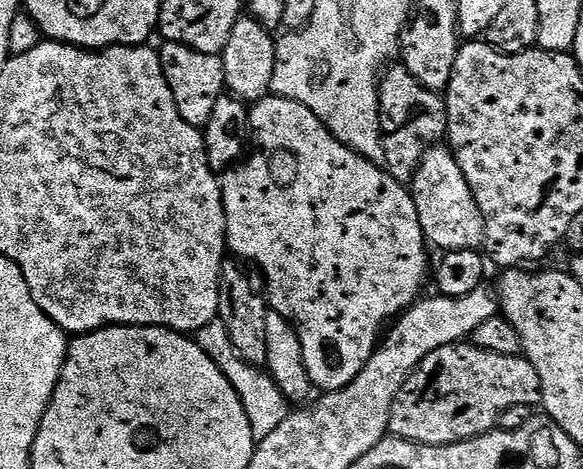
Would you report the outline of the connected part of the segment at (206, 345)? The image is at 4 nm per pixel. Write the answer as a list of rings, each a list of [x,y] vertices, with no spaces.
[[[212,321],[207,323],[207,327],[198,329],[195,340],[199,347],[203,347],[203,351],[207,351],[207,355],[213,360],[215,367],[219,367],[219,371],[223,371],[227,383],[231,383],[231,387],[235,387],[235,391],[243,403],[243,411],[247,411],[247,419],[251,423],[254,442],[258,443],[265,439],[279,423],[287,419],[291,412],[291,402],[281,394],[279,387],[264,368],[249,365],[236,353],[221,321]]]

